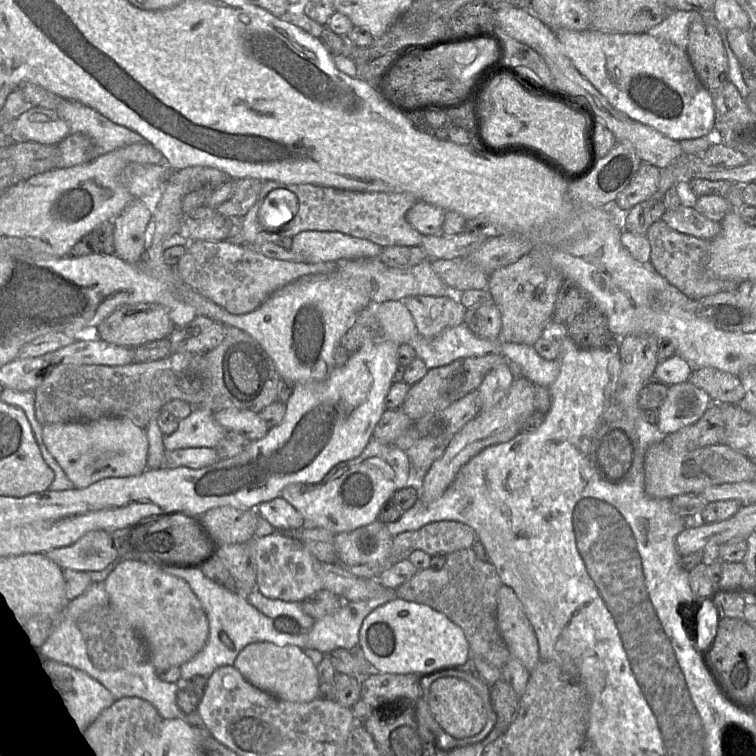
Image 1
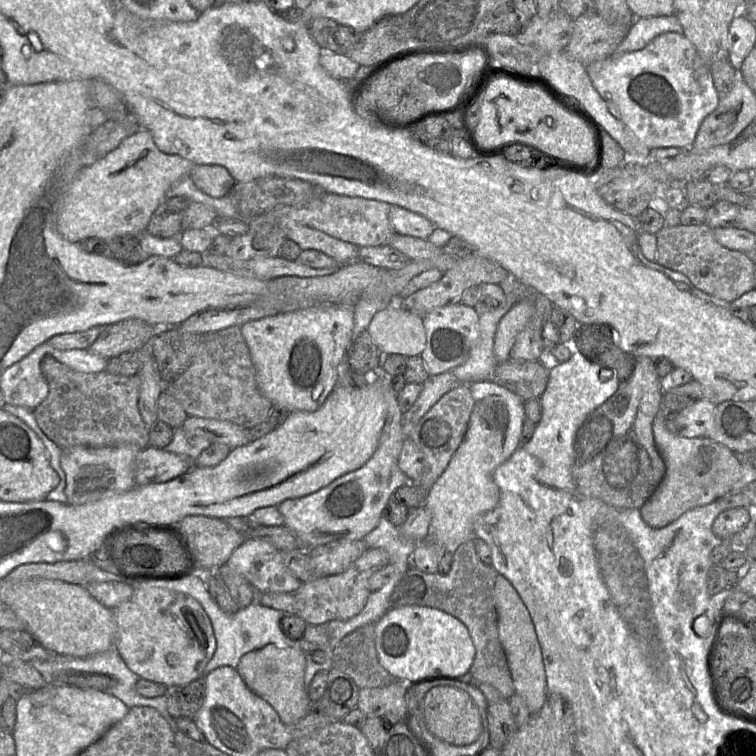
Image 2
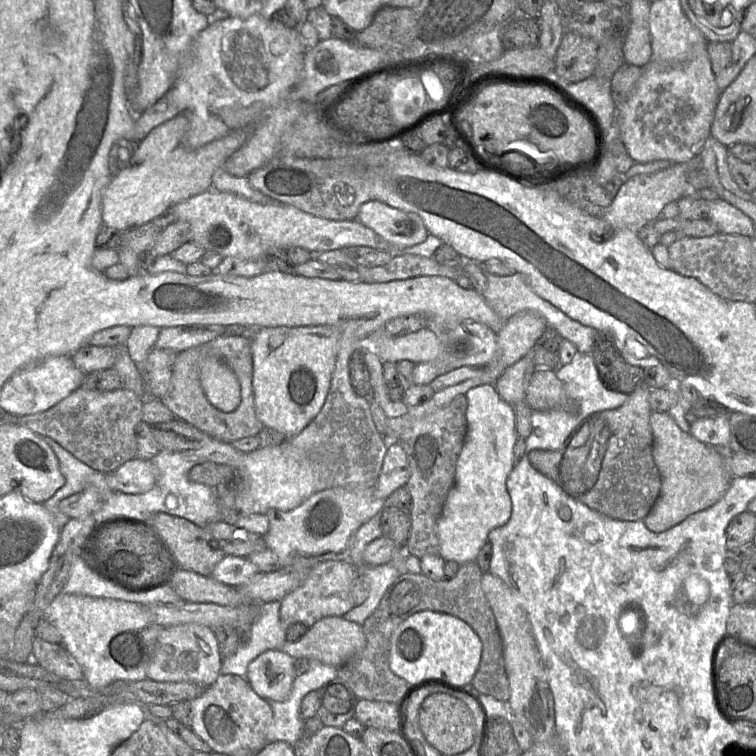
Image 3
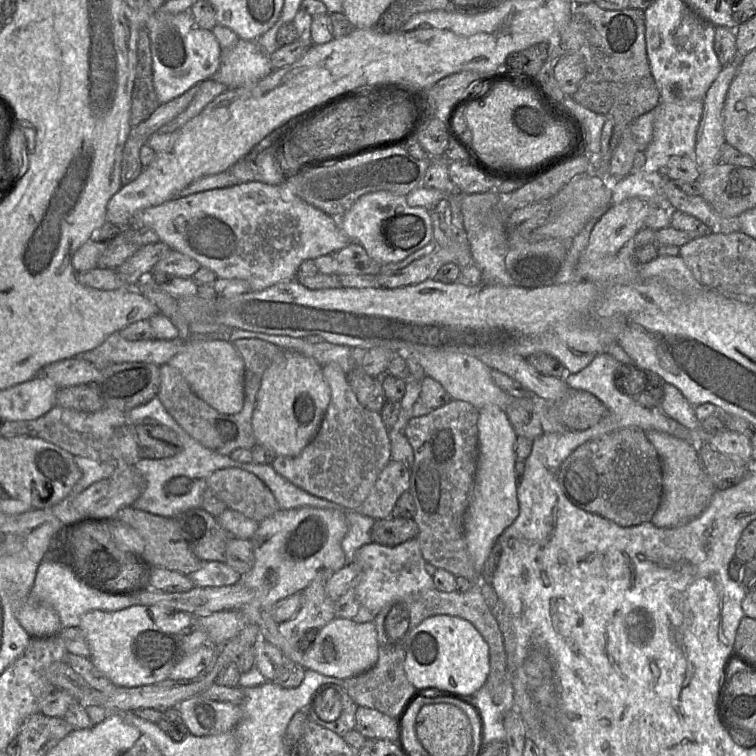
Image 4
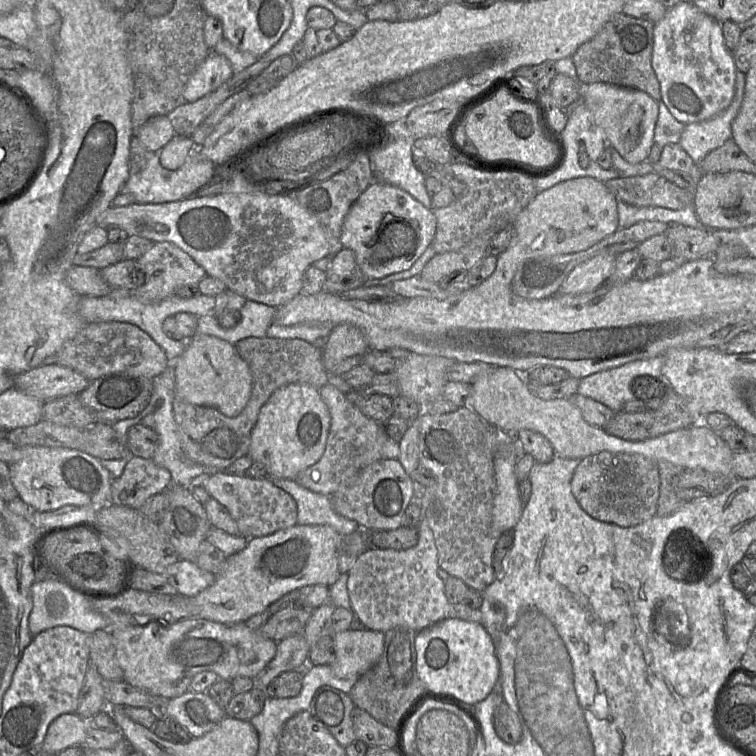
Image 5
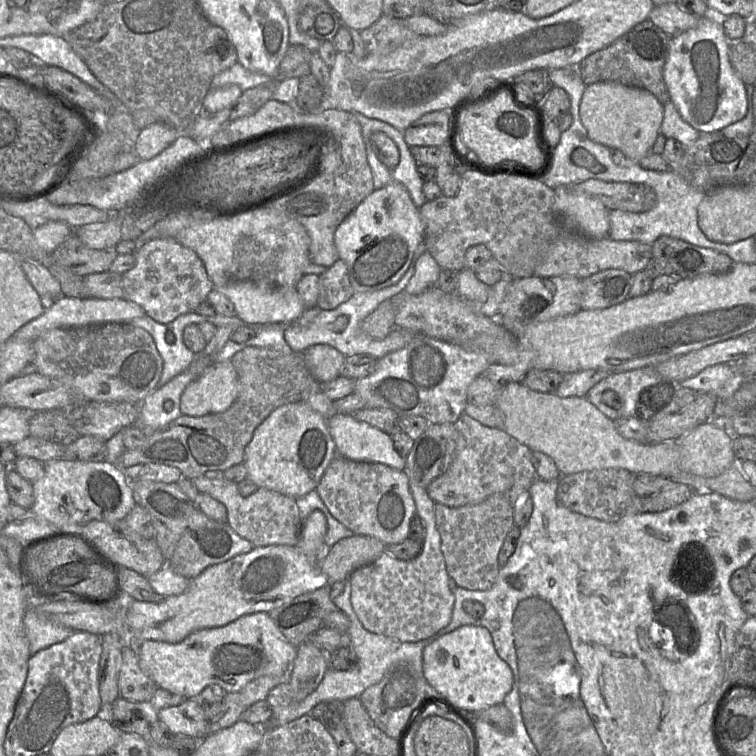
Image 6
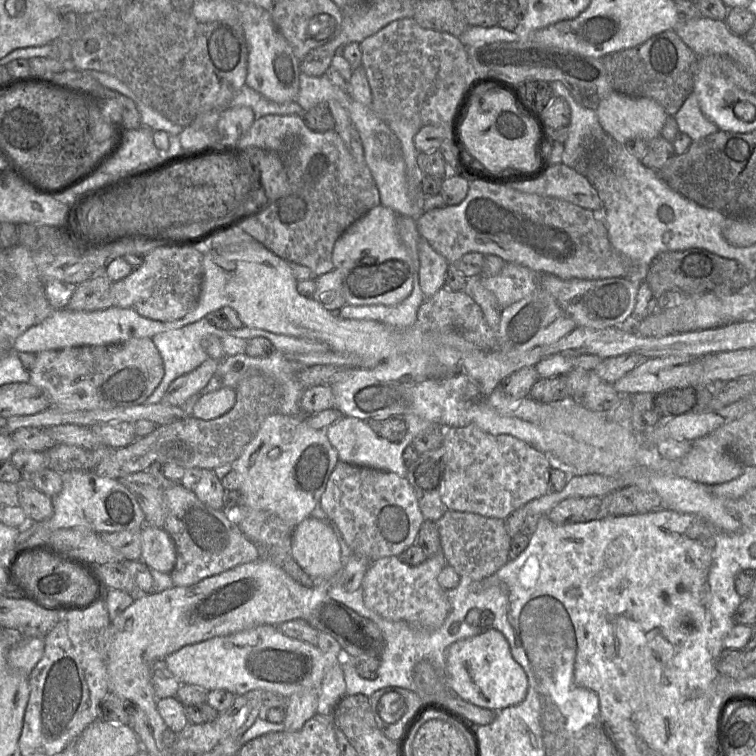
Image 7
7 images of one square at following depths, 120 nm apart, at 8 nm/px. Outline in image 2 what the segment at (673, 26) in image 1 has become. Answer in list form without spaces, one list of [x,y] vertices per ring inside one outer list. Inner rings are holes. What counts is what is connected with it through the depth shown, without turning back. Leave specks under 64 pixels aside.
[[[676,15],[637,18],[615,54],[640,50],[657,36],[666,32],[683,34],[683,28]]]

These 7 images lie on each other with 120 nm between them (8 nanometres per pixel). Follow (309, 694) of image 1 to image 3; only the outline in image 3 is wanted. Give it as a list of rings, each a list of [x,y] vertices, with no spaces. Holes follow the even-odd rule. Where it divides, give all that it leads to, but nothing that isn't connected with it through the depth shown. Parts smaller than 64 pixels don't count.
[[[267,650],[249,664],[246,679],[262,699],[284,701],[296,679],[294,660],[281,650]]]

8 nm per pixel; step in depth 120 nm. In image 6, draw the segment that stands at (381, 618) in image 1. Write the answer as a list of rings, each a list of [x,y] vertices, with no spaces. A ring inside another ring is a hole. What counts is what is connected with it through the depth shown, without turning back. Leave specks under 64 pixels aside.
[[[480,625],[461,626],[428,644],[423,650],[423,674],[435,692],[472,711],[503,704],[513,687],[510,666],[497,654],[489,630]]]

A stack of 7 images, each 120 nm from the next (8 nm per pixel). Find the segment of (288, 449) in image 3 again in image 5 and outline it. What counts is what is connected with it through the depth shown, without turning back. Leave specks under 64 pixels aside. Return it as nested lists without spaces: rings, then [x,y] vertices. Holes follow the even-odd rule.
[[[327,383],[324,385],[320,389],[320,395],[327,406],[330,415],[330,429],[325,451],[319,461],[299,473],[294,482],[315,493],[330,497],[340,489],[349,486],[365,467],[375,461],[381,460],[382,445],[385,440],[390,437],[387,435],[384,426],[372,418],[365,416],[352,402],[348,400],[346,394],[342,393],[333,384]]]

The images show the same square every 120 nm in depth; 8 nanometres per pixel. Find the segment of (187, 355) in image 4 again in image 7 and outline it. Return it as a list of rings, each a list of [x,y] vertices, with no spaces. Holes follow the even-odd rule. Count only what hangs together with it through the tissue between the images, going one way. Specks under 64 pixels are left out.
[[[221,387],[215,391],[203,391],[194,397],[192,416],[213,420],[230,411],[236,403],[236,390]]]

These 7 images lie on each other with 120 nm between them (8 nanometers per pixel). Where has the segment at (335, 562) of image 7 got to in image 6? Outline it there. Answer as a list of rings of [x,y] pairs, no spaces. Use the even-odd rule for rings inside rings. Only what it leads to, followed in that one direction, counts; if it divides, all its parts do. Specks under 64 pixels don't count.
[[[316,510],[304,520],[296,547],[311,559],[322,560],[327,549],[324,542],[326,532],[326,517]]]

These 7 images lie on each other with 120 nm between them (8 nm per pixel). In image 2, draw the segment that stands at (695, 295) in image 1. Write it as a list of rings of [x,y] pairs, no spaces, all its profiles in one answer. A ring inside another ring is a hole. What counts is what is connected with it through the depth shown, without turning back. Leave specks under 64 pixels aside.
[[[705,224],[664,226],[655,236],[657,240],[655,262],[685,275],[698,290],[730,303],[755,289],[754,255],[722,246],[715,239],[712,229]]]

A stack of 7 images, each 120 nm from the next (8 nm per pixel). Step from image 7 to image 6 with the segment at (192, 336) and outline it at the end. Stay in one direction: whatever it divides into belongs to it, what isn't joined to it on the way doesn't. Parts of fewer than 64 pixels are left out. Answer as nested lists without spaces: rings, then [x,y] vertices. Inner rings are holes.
[[[196,311],[177,317],[170,323],[160,323],[145,315],[134,318],[128,322],[135,327],[140,327],[148,332],[157,347],[163,360],[163,371],[157,387],[164,386],[172,378],[185,371],[192,363],[195,353],[183,342],[184,329],[191,324],[207,322],[215,316],[202,316]]]

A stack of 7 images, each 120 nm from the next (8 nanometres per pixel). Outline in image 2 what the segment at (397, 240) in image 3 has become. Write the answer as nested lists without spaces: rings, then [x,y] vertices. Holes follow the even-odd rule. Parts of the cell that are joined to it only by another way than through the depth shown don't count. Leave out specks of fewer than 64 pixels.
[[[391,206],[389,220],[394,231],[404,236],[428,239],[435,229],[426,217],[400,206]]]

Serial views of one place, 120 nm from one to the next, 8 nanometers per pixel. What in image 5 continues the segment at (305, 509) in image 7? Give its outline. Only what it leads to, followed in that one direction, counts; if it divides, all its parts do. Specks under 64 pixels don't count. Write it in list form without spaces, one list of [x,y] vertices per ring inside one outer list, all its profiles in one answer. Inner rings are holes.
[[[291,383],[276,389],[261,407],[251,432],[249,456],[253,462],[266,467],[269,477],[294,481],[299,473],[314,465],[322,457],[330,429],[330,415],[320,390],[309,384]]]

